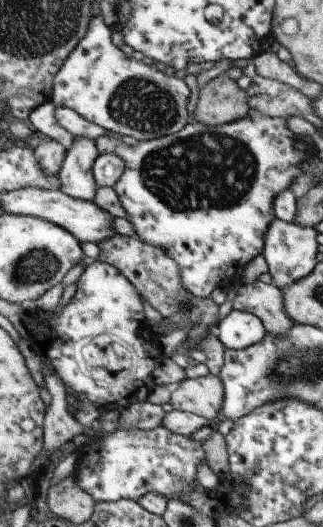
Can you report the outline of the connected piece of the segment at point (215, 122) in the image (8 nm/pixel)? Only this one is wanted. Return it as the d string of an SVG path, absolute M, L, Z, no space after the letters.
M220 73L203 84L198 91L198 99L194 109L194 119L201 124L218 127L234 120L242 119L247 114L247 93L238 86L236 81L227 76L227 73Z

